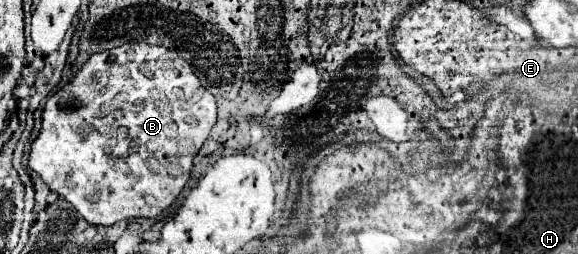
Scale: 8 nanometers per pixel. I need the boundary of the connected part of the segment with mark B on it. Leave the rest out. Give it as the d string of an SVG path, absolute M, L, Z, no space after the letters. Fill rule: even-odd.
M133 41L133 43L125 43L125 45L121 45L117 49L111 49L111 51L95 53L77 71L73 81L69 81L53 97L49 97L49 101L45 105L45 111L43 111L41 133L39 133L39 137L31 145L29 167L43 179L43 183L53 193L57 193L59 197L69 201L89 225L105 225L107 227L107 225L113 225L117 221L125 221L125 219L133 219L133 217L157 217L163 209L167 209L171 203L175 203L175 199L183 191L183 187L185 187L185 183L189 179L191 167L193 167L193 157L199 153L199 149L207 141L207 137L209 137L209 133L211 133L215 123L217 123L217 103L215 103L215 97L199 83L197 75L193 73L193 69L189 67L189 63L185 59L181 59L171 49Z

